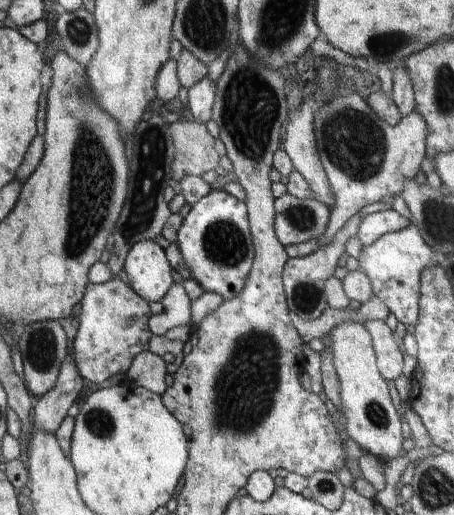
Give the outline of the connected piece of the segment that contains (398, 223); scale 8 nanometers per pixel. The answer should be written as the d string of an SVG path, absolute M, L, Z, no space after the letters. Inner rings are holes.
M382 210L364 216L358 224L358 237L363 246L370 246L384 234L404 230L404 226L413 224L408 218L400 216L393 210Z

